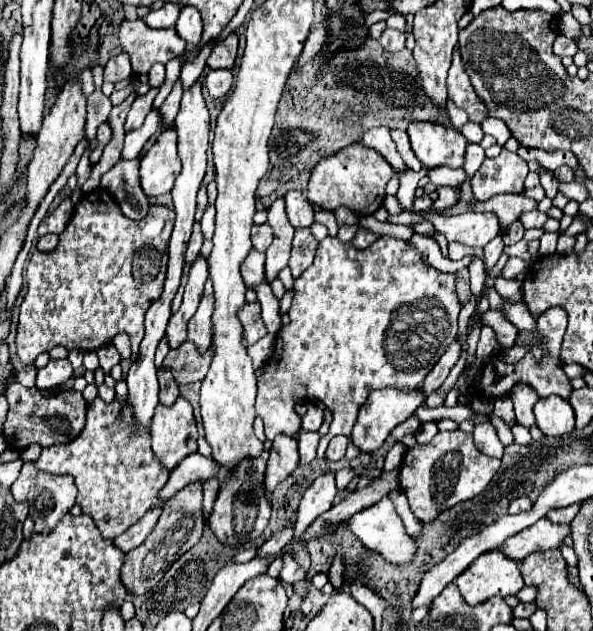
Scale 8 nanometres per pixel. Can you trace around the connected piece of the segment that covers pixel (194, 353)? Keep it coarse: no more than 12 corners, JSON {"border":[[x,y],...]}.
{"border":[[192,342],[168,352],[164,368],[178,384],[200,382],[212,348],[200,354]]}

